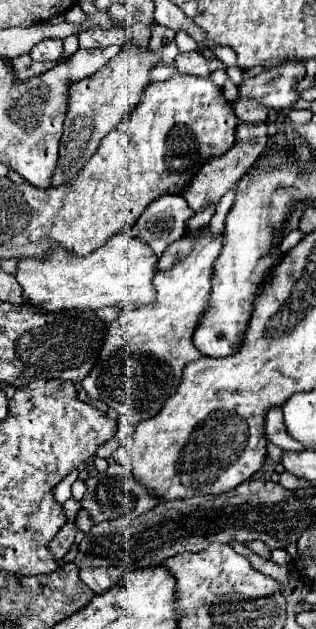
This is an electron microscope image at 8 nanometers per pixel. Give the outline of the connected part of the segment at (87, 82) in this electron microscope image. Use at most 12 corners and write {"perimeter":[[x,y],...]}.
{"perimeter":[[131,43],[71,87],[53,187],[137,105],[153,63]]}

